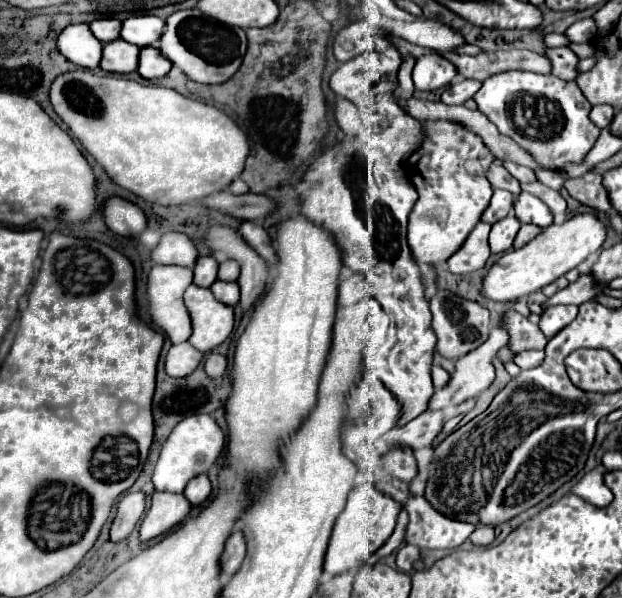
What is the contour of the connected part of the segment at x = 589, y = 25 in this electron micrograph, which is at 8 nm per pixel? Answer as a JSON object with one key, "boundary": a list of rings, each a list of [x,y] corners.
{"boundary":[[[592,17],[588,19],[582,19],[582,21],[576,21],[574,25],[570,25],[566,29],[566,37],[570,37],[572,43],[584,43],[584,41],[590,41],[596,33],[596,21]]]}

